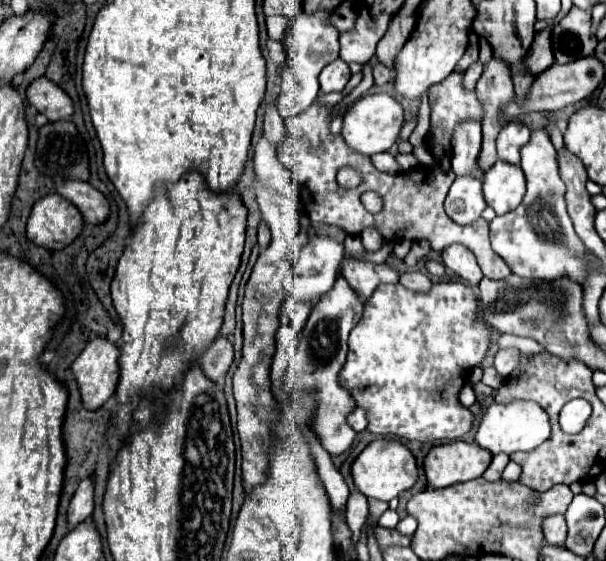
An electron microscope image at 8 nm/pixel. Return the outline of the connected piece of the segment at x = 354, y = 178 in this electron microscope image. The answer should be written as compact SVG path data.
M350 169L338 171L338 185L346 187L346 189L352 189L352 187L356 187L358 183L360 183L360 179L358 179L358 173L356 173L356 171L350 171Z

